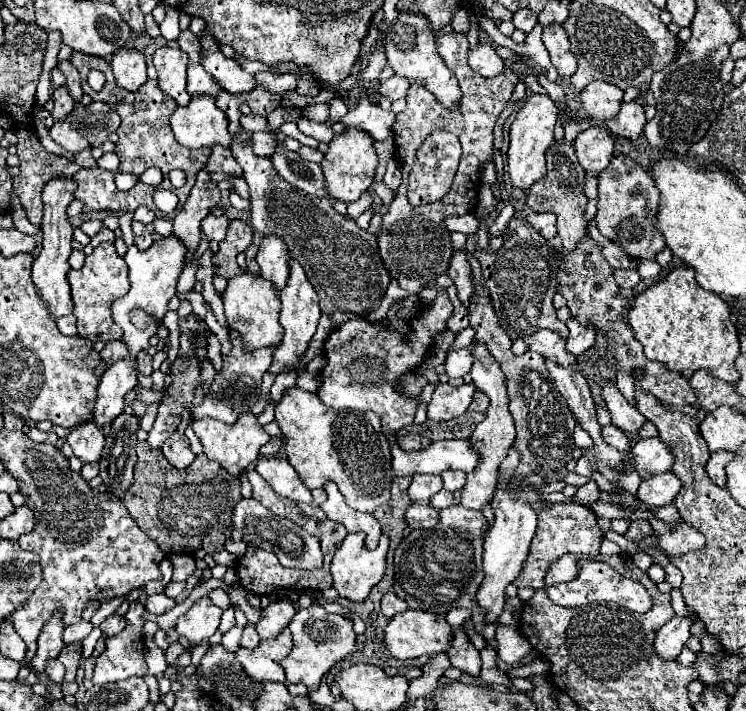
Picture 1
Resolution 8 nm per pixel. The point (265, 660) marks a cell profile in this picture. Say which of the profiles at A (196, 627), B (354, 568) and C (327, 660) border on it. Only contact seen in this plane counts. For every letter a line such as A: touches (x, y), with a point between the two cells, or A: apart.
A: apart
B: apart
C: touches (287, 655)

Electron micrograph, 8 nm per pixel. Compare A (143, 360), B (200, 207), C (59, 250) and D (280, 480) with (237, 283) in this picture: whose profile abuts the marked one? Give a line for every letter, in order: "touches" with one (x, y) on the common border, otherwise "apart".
A: apart
B: apart
C: apart
D: apart

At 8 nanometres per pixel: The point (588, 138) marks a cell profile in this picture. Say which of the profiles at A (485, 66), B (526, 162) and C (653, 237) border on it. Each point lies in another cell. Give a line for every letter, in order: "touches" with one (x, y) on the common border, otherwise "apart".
A: apart
B: apart
C: touches (606, 166)

